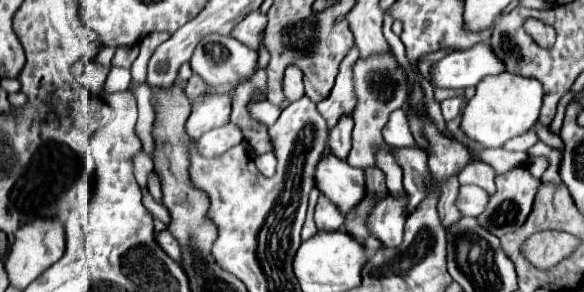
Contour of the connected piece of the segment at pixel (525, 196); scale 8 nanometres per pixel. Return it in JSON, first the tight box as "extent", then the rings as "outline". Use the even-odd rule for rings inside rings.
{"extent":[477,166,541,238],"outline":[[[517,166],[505,174],[497,174],[495,176],[495,184],[497,184],[497,192],[489,198],[489,204],[487,204],[487,210],[483,214],[479,214],[477,222],[491,234],[495,234],[497,238],[509,234],[509,232],[515,232],[529,216],[529,212],[533,210],[533,200],[539,192],[539,186],[541,186],[541,180],[533,178],[529,168],[527,166]]]}

